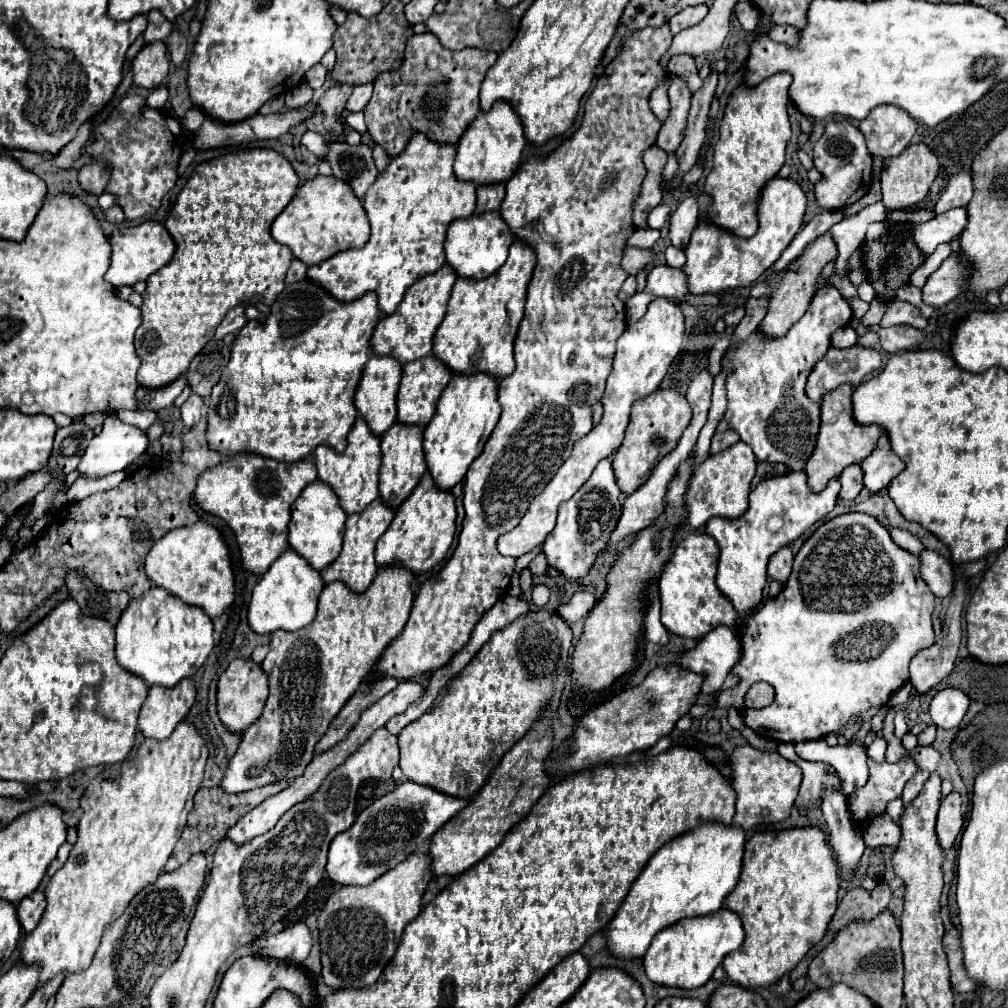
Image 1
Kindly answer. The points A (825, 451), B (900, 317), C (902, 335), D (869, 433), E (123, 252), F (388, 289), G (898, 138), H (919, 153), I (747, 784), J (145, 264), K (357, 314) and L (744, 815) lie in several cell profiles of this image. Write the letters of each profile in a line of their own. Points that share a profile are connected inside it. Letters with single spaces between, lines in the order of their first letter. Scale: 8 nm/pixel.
A D
B
C
E J
F
G
H
I L
K

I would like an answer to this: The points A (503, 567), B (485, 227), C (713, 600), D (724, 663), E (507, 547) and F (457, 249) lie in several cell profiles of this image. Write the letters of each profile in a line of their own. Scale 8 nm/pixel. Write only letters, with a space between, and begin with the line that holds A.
A
B F
C
D
E

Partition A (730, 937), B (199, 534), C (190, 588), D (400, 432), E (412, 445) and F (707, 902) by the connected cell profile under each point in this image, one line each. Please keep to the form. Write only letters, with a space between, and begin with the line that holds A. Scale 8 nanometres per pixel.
A
B C
D E
F

